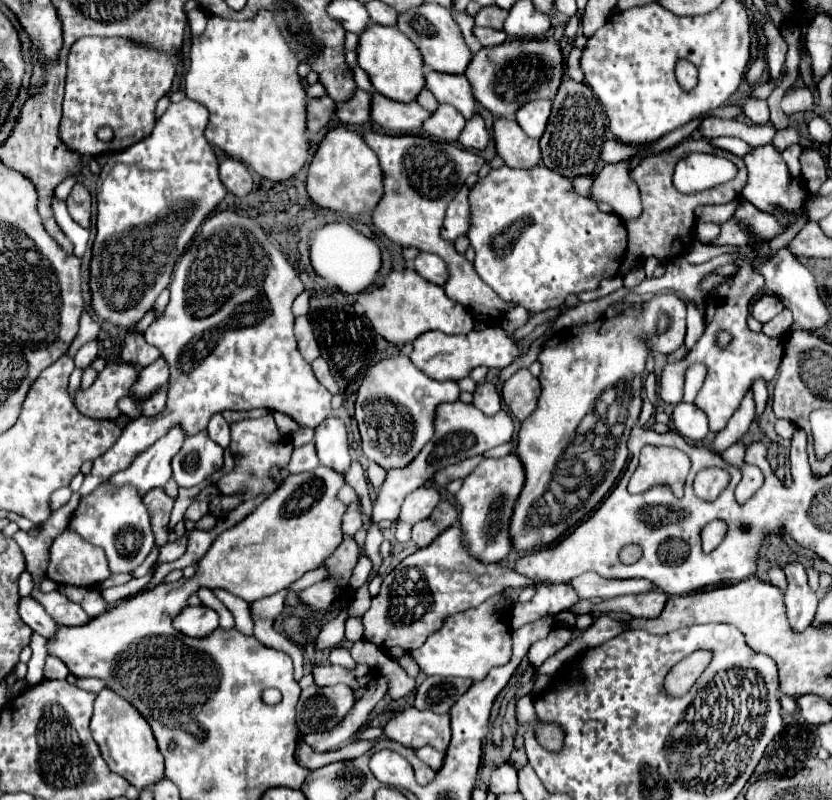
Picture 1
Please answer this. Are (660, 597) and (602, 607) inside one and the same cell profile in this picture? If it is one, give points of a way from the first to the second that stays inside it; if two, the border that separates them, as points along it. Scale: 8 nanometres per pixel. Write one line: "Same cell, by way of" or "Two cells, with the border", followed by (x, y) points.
Same cell, by way of (631, 606)

